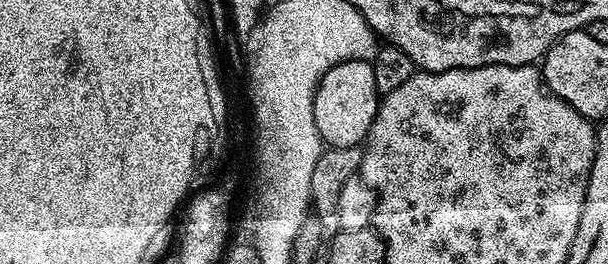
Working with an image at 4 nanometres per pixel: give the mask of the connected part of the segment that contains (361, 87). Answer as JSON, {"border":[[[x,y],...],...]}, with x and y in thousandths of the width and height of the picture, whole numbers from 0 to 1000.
{"border":[[[572,227],[566,242],[553,242],[553,258],[546,258],[546,273],[539,273],[520,333],[520,485],[531,542],[538,557],[553,561],[595,553],[612,485],[623,383],[613,235]]]}

